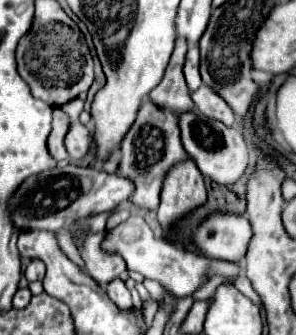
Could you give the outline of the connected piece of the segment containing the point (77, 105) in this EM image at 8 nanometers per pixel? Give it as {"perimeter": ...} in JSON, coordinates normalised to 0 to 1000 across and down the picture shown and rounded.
{"perimeter":[[[260,290],[260,296],[233,301],[233,307],[220,307],[206,325],[240,349],[240,361],[260,361],[267,355],[267,337],[280,331],[280,313],[287,313],[287,296],[280,290]]]}

